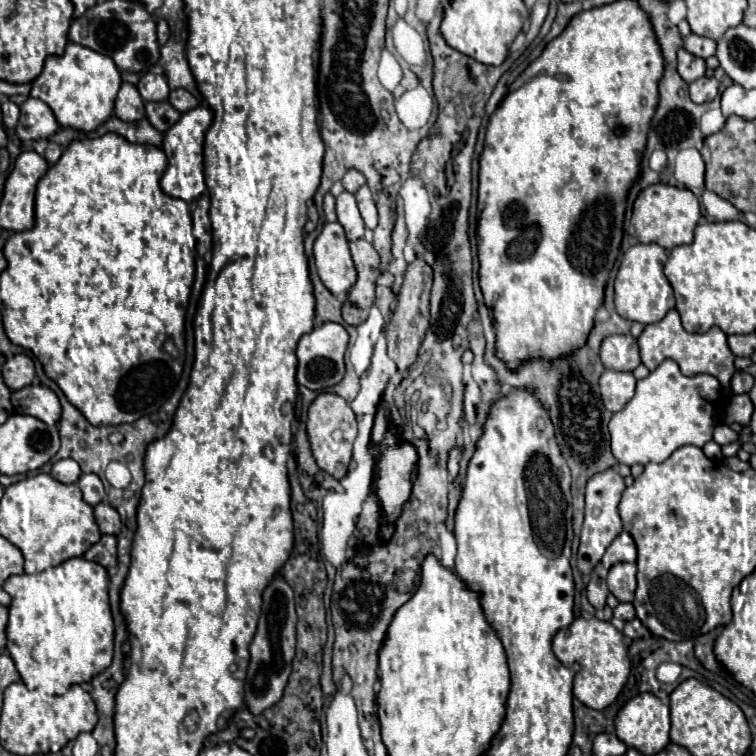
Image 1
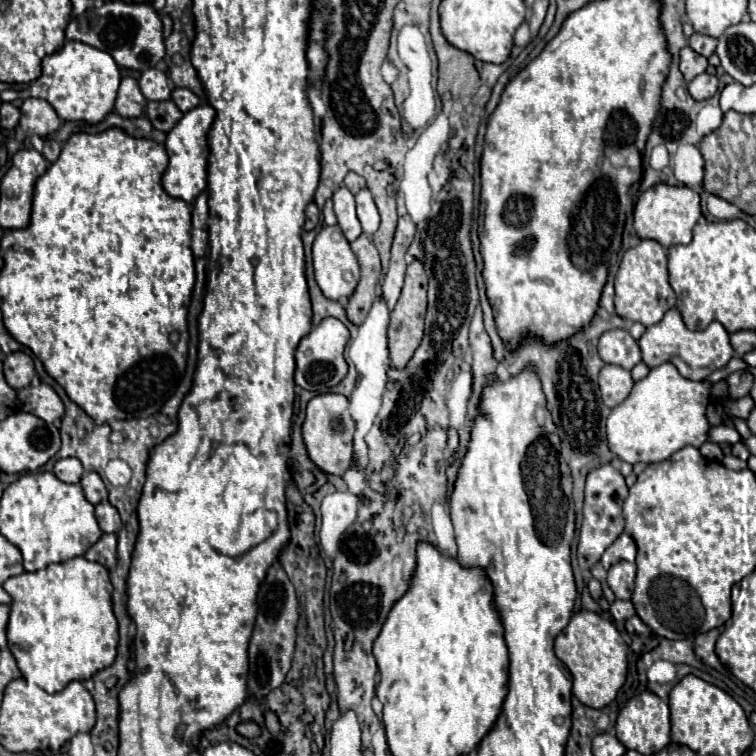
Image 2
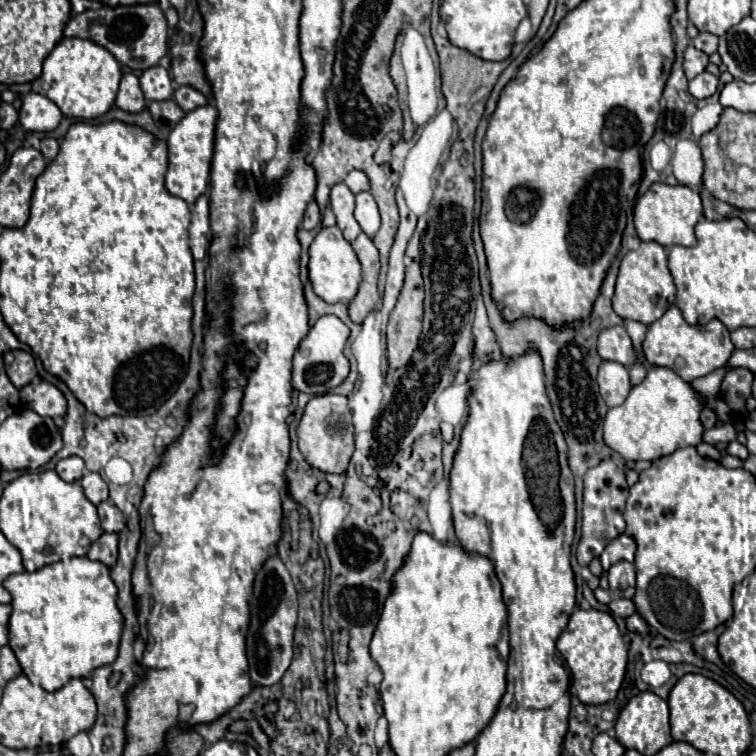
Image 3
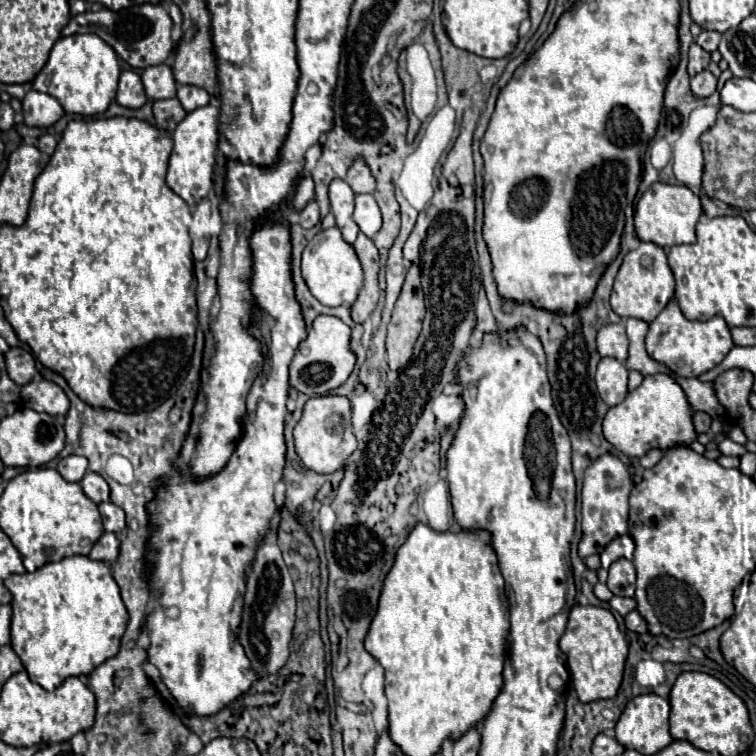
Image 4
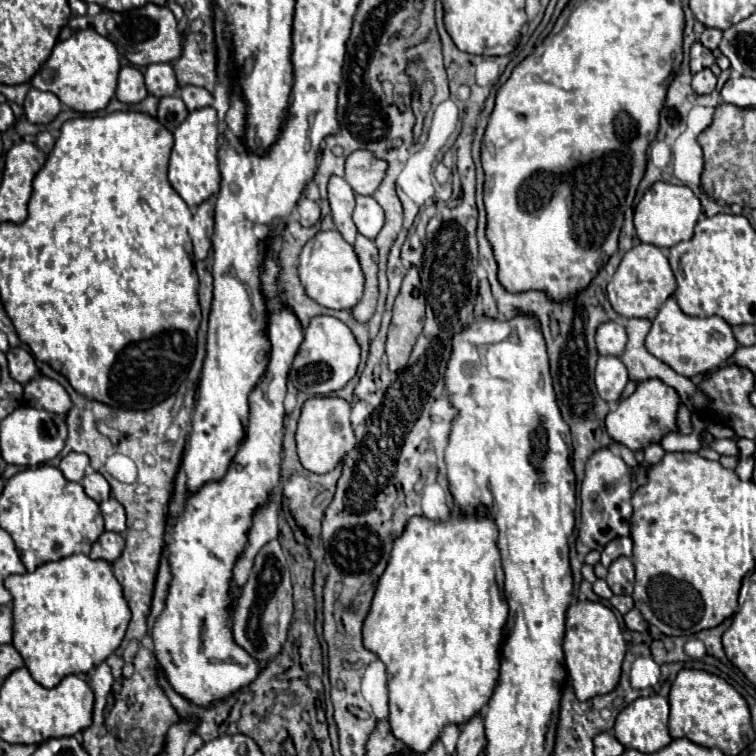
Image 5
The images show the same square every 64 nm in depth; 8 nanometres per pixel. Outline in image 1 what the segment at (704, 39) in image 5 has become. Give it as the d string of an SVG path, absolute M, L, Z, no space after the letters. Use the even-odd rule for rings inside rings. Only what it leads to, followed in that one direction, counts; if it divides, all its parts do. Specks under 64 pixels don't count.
M690 34L684 38L684 48L698 58L710 58L716 54L716 42L712 38L704 38L696 34Z

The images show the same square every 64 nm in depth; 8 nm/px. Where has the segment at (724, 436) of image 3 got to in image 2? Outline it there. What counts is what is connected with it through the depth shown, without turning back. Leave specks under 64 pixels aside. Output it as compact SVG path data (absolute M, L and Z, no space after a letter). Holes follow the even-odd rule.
M720 424L720 426L714 426L710 430L710 440L716 442L716 444L736 444L740 442L740 434L736 432L736 428L728 426L728 424Z

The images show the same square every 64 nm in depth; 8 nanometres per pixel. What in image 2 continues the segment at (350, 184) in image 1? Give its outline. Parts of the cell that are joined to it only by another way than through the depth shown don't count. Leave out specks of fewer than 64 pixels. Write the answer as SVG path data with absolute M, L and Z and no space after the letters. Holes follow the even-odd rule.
M348 172L346 178L344 178L344 186L346 186L352 194L356 194L358 190L362 190L362 188L366 186L366 180L364 180L360 174L356 174L356 172Z

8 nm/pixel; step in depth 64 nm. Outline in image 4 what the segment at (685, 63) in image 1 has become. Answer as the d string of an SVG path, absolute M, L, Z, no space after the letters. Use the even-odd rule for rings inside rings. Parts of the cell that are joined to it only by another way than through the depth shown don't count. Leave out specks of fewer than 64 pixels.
M696 42L690 44L690 52L688 52L688 74L696 76L698 72L702 72L710 62L710 54L706 50L702 50Z

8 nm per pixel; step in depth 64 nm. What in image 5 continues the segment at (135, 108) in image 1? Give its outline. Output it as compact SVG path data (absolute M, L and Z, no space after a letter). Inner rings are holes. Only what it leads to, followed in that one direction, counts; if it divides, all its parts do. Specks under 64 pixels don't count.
M124 66L118 76L118 86L116 86L116 98L124 104L138 104L148 96L146 86L144 86L144 76L138 68L134 66Z

